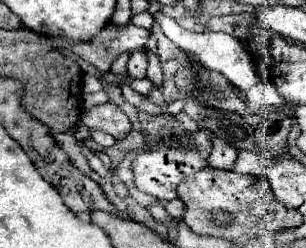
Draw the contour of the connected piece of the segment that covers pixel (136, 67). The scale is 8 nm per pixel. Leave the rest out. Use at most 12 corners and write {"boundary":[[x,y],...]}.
{"boundary":[[136,51],[128,59],[128,75],[146,77],[148,57]]}

